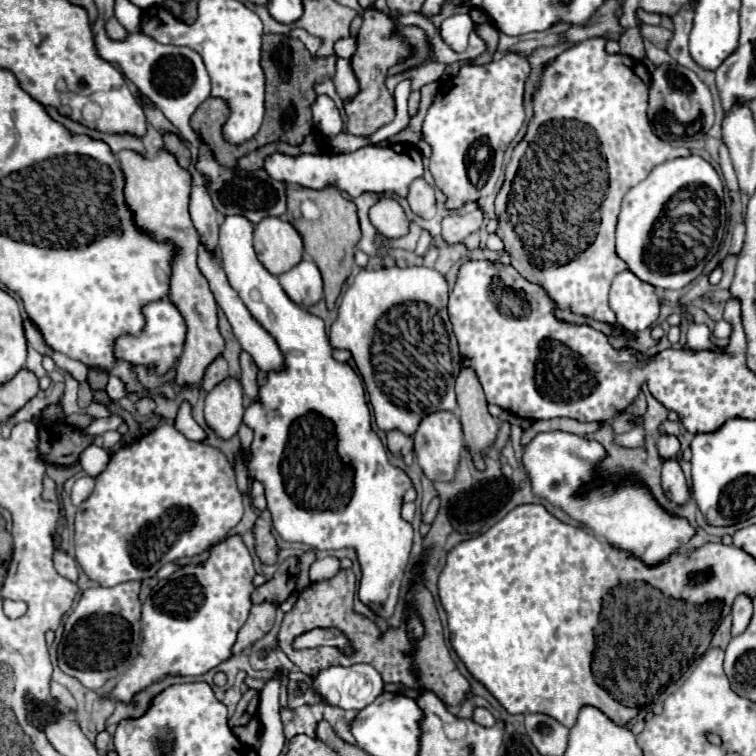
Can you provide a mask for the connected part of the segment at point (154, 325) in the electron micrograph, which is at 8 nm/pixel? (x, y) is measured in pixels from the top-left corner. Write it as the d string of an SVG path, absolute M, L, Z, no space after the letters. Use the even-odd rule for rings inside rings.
M158 300L148 304L148 308L144 308L144 316L146 316L144 332L140 336L122 336L116 342L116 356L120 360L126 360L138 366L156 366L156 372L164 374L168 368L176 364L176 360L182 354L184 340L186 340L184 316L180 314L180 310L172 300Z

